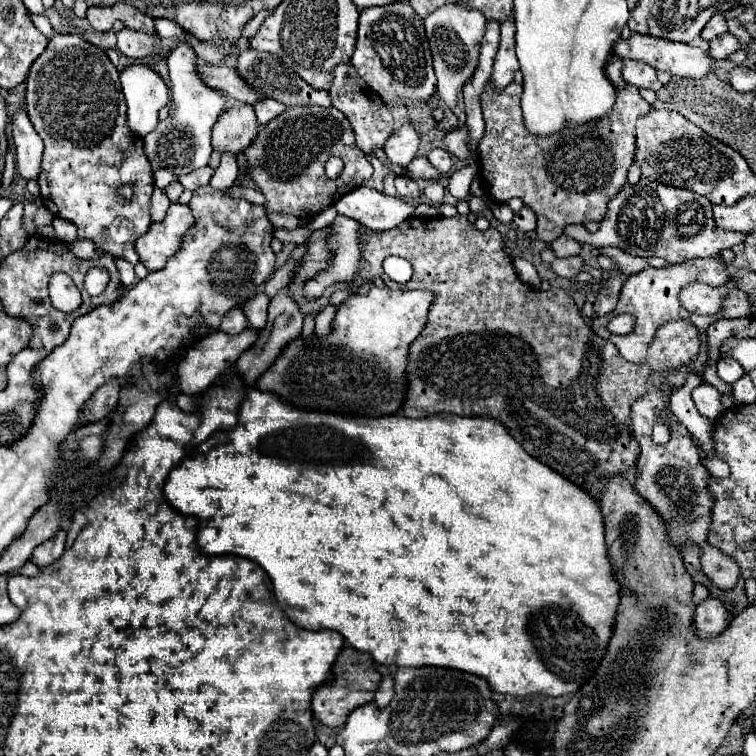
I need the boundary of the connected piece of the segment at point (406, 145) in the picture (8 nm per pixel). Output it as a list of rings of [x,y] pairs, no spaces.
[[[408,122],[408,124],[400,126],[400,130],[388,138],[384,152],[388,154],[392,164],[404,168],[416,156],[418,148],[420,148],[420,132],[416,132],[414,124]]]

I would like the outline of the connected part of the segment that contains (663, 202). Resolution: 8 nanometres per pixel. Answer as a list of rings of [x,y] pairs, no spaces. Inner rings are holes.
[[[640,180],[634,186],[626,186],[610,200],[610,206],[600,222],[600,230],[590,234],[584,226],[566,226],[566,236],[592,246],[616,246],[632,256],[648,258],[658,256],[668,264],[682,264],[690,258],[714,258],[724,248],[732,248],[746,240],[742,232],[716,230],[712,204],[706,196],[698,196],[690,190],[660,186],[658,182]]]

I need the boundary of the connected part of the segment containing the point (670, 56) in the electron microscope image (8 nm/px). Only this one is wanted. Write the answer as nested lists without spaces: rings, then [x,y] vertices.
[[[632,34],[628,40],[618,38],[618,42],[612,48],[612,54],[616,54],[618,58],[632,58],[632,60],[640,60],[640,62],[648,62],[654,70],[664,70],[668,74],[674,76],[682,76],[682,78],[702,78],[704,74],[708,74],[712,68],[712,58],[708,56],[708,52],[694,48],[690,44],[680,44],[680,42],[672,42],[672,40],[662,40],[662,38],[654,38],[654,36],[644,36],[644,34]]]

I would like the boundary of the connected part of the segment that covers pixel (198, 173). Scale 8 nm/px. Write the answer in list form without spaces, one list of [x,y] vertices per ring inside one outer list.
[[[204,166],[204,168],[200,168],[200,170],[194,170],[194,172],[186,174],[186,176],[180,176],[178,182],[180,182],[186,190],[192,190],[192,192],[194,192],[196,188],[206,186],[206,184],[210,182],[212,174],[214,174],[214,170],[212,170],[210,166]]]

